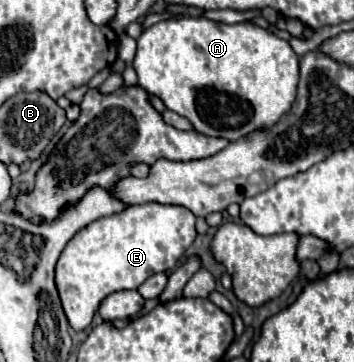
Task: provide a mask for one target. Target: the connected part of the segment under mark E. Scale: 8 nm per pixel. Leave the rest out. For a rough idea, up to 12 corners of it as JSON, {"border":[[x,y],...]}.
{"border":[[186,207],[100,217],[56,265],[64,313],[86,329],[106,295],[172,271],[196,239]]}

